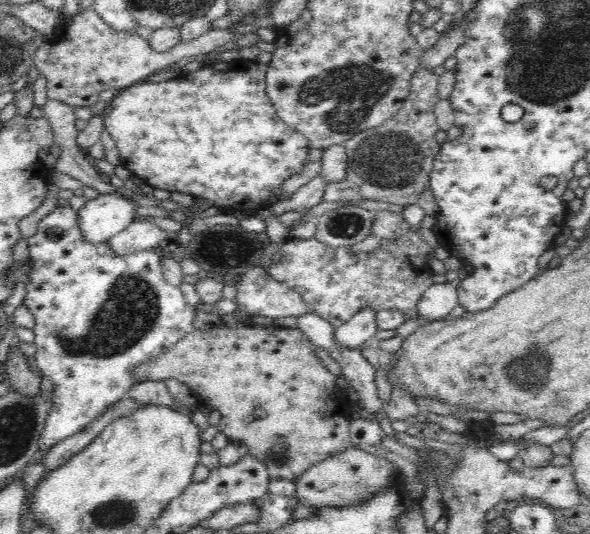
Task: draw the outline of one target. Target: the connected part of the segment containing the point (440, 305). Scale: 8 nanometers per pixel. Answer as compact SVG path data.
M434 283L426 289L417 304L423 318L430 321L442 320L458 306L457 283Z

